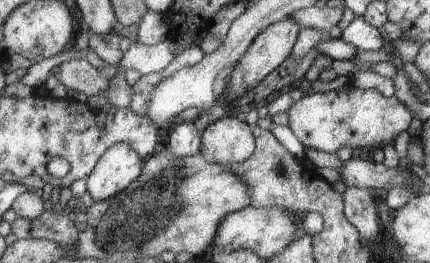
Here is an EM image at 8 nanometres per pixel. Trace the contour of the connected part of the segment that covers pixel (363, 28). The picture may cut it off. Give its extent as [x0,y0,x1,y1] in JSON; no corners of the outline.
[339,16,391,51]

